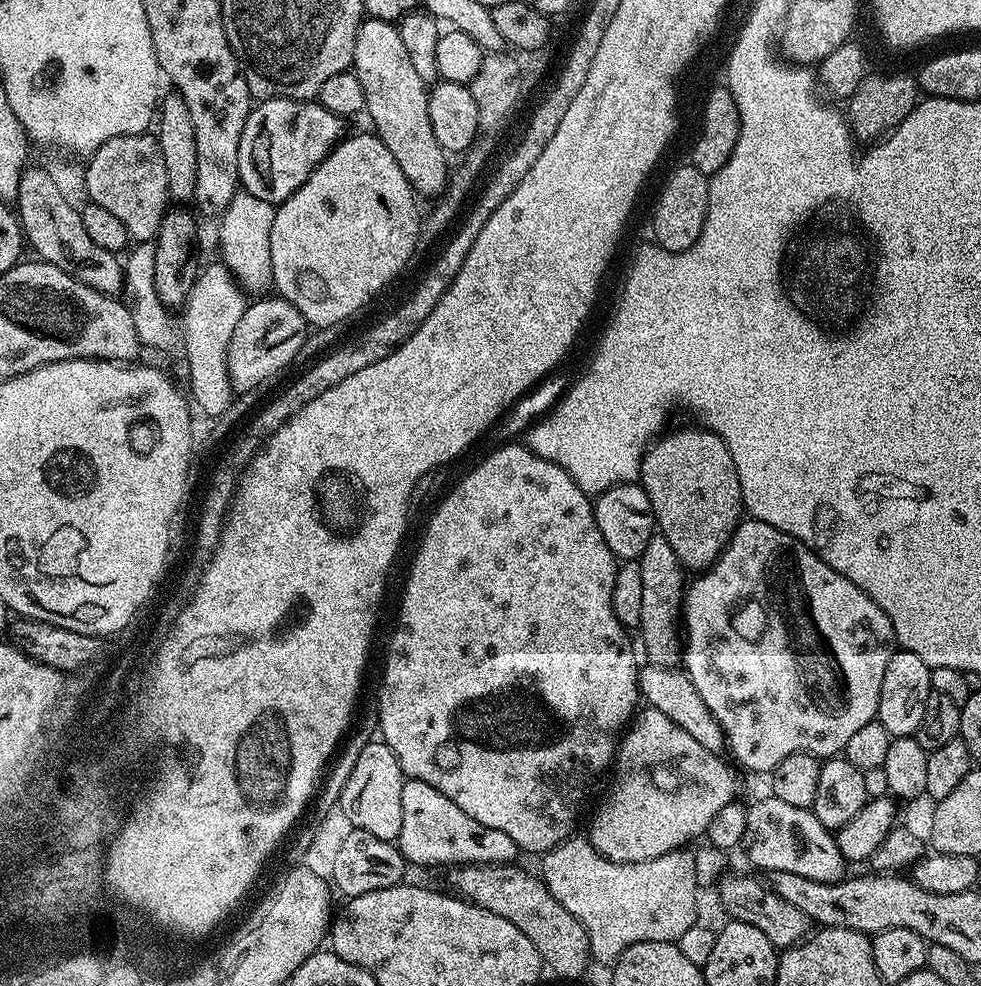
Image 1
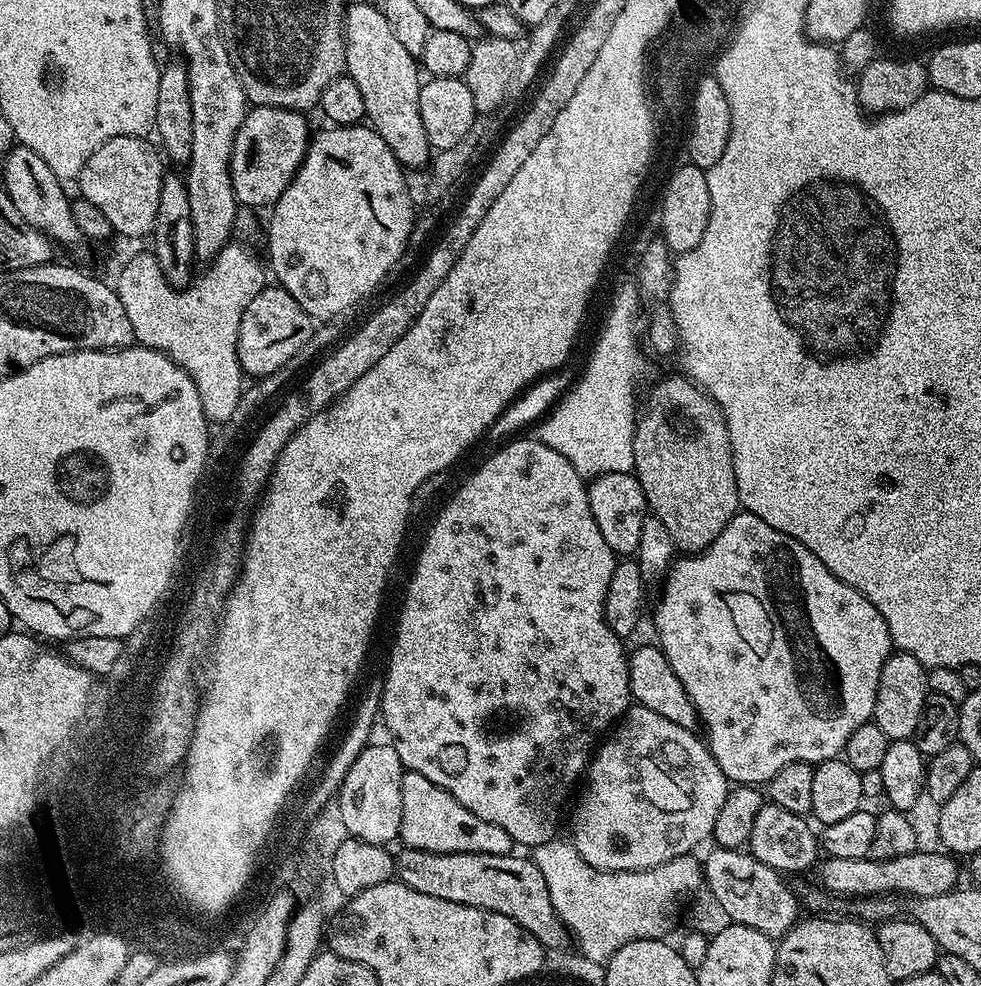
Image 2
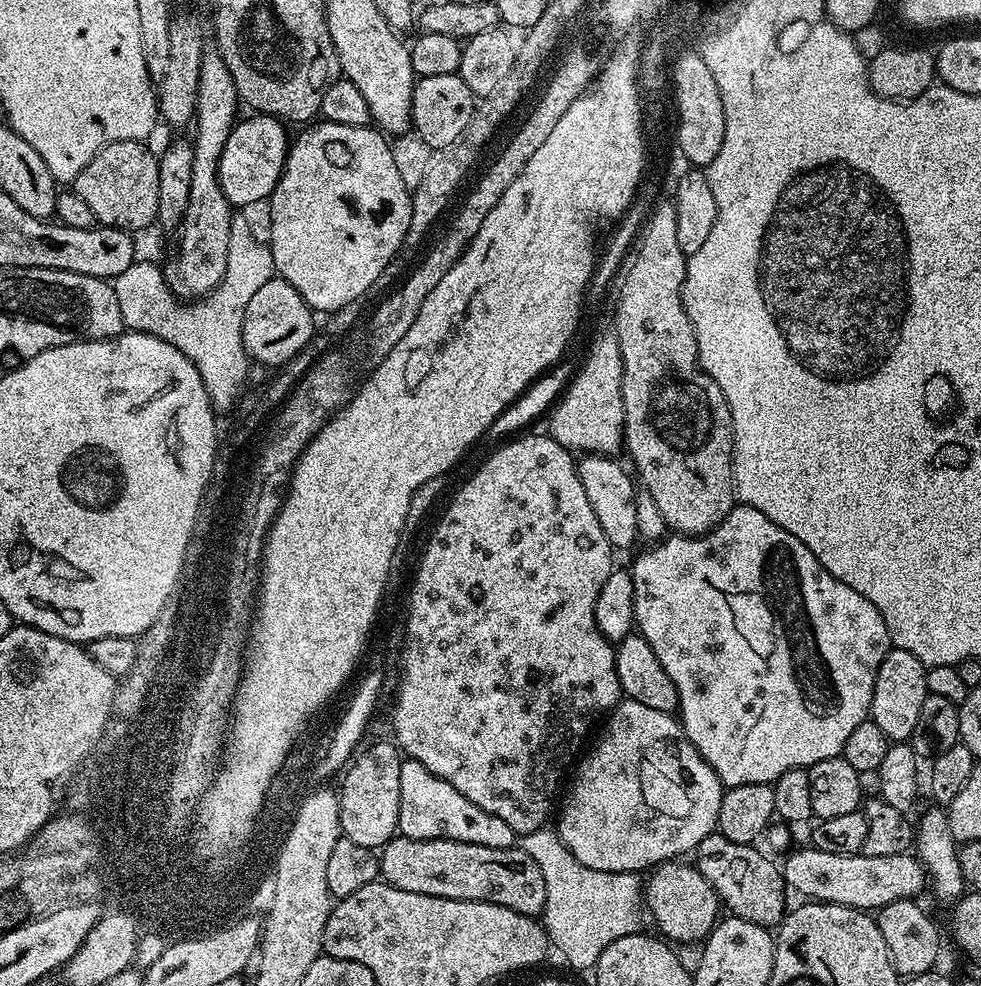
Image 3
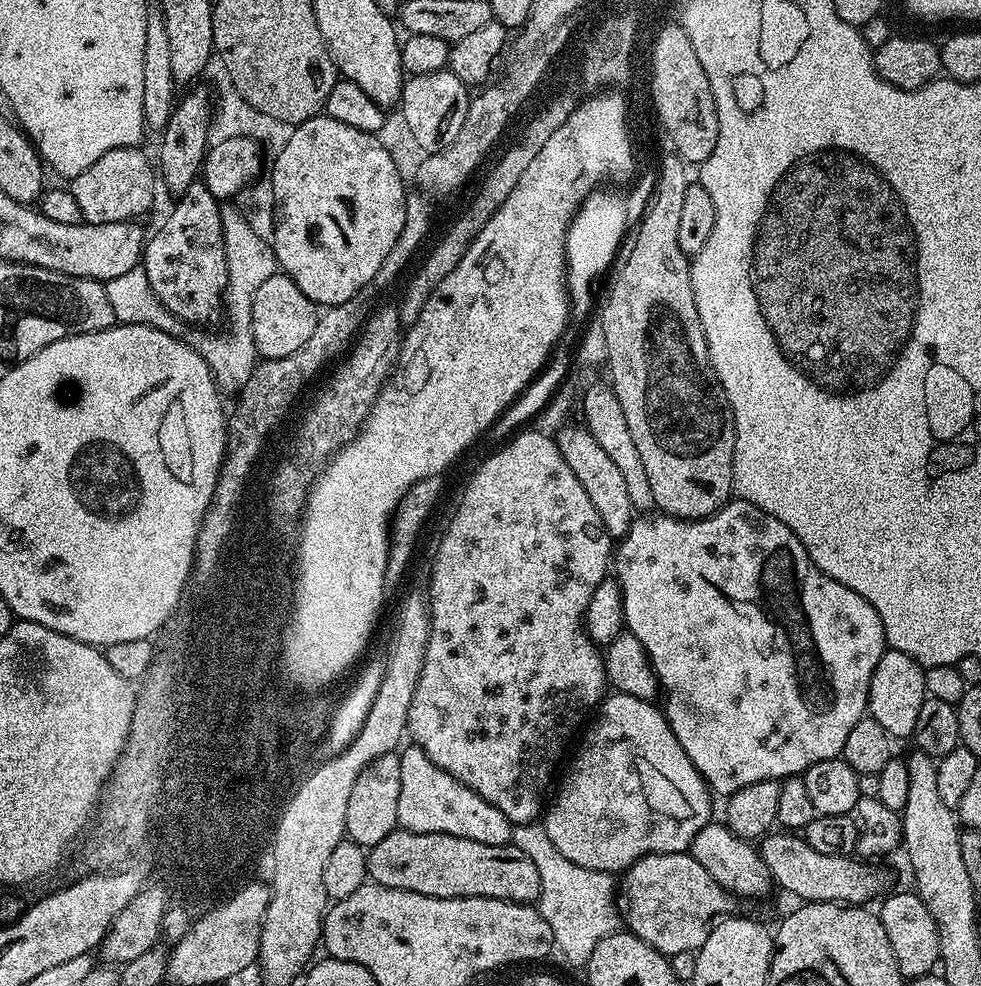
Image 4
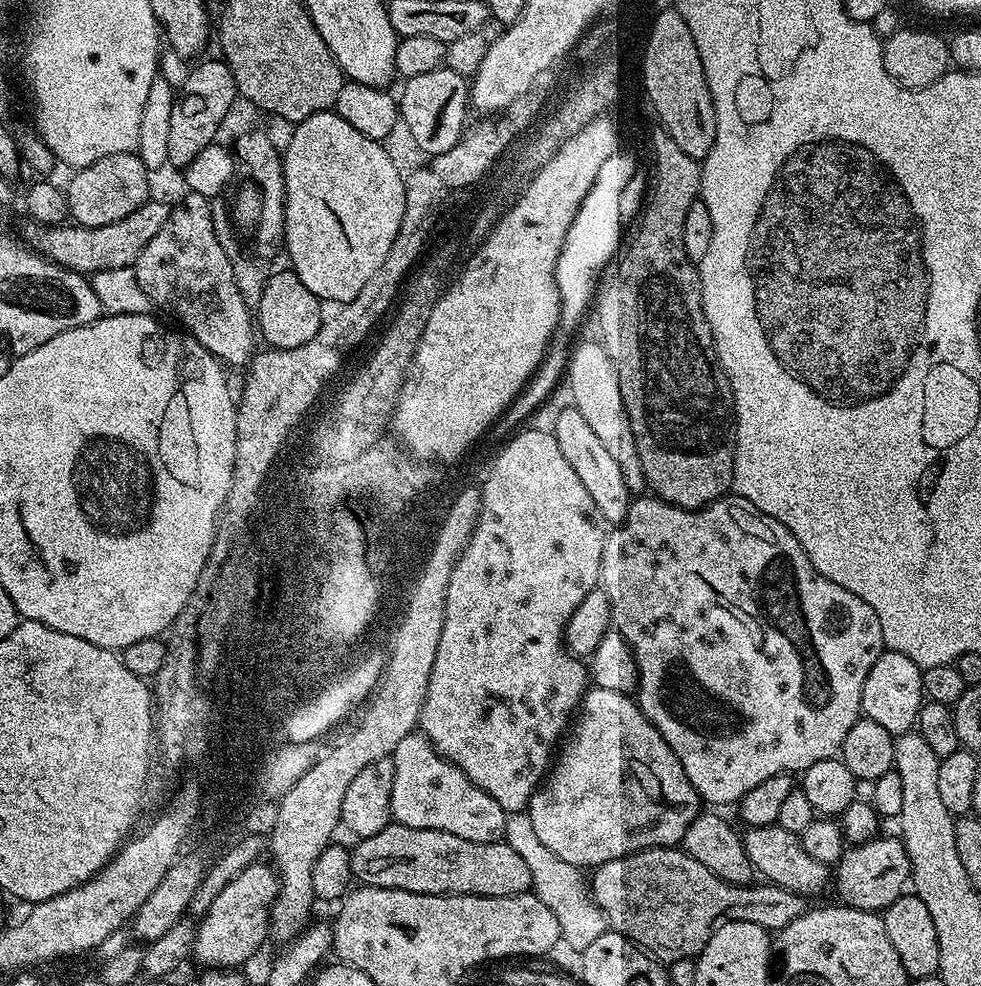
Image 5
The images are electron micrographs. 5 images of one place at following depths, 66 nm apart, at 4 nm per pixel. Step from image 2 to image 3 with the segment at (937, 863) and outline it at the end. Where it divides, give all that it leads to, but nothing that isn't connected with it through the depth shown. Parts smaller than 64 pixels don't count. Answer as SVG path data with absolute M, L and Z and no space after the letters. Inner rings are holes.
M811 846L800 848L797 852L789 851L788 857L782 860L784 882L789 889L801 892L804 898L822 904L841 904L861 910L879 910L885 908L890 902L910 900L919 897L919 892L926 888L926 873L924 865L912 854L889 854L886 858L874 858L857 854L826 854L826 850L818 850Z

